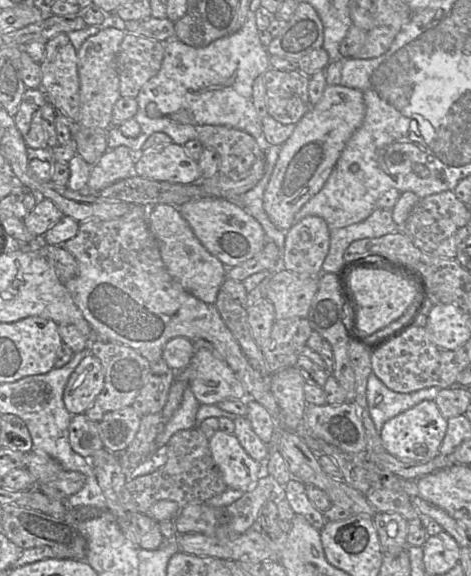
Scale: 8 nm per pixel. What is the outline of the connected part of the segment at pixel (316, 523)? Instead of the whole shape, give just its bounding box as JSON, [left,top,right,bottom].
[283,477,328,530]

